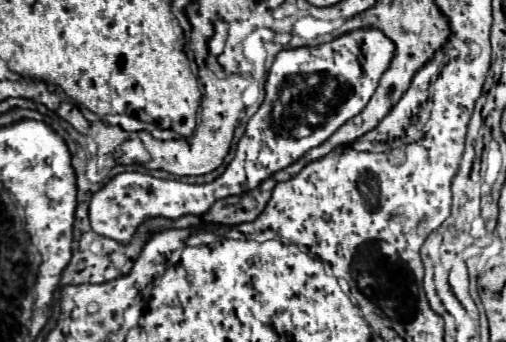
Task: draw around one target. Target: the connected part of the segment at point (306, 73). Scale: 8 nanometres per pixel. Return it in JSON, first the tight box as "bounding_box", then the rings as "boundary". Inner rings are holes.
{"bounding_box":[88,29,394,245],"boundary":[[[356,29],[318,47],[300,47],[300,49],[280,51],[268,73],[266,99],[260,105],[260,109],[254,113],[254,117],[248,121],[246,133],[238,141],[236,157],[230,161],[226,171],[216,181],[206,183],[206,185],[188,185],[178,179],[156,179],[146,173],[120,173],[108,185],[104,185],[98,193],[94,193],[90,201],[90,211],[88,211],[92,229],[98,235],[104,235],[108,239],[114,239],[126,245],[132,241],[134,231],[146,219],[166,217],[174,221],[184,215],[204,215],[210,211],[212,203],[216,203],[218,199],[226,199],[230,195],[246,193],[246,189],[254,189],[254,185],[260,185],[266,177],[292,165],[306,151],[324,143],[348,119],[356,117],[374,95],[378,87],[378,79],[388,69],[392,55],[394,55],[394,43],[386,39],[382,31],[378,29]]]}

